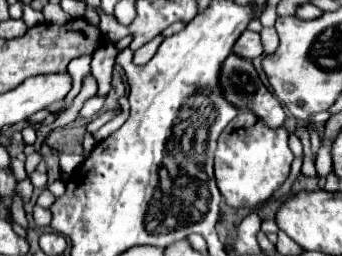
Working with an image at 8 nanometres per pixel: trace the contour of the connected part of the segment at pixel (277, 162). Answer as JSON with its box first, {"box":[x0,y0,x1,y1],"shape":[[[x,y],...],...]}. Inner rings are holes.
{"box":[215,112,295,206],"shape":[[[239,112],[217,140],[215,180],[229,206],[257,206],[271,198],[287,180],[293,158],[295,156],[289,148],[289,130],[285,126],[269,128],[253,112]]]}

